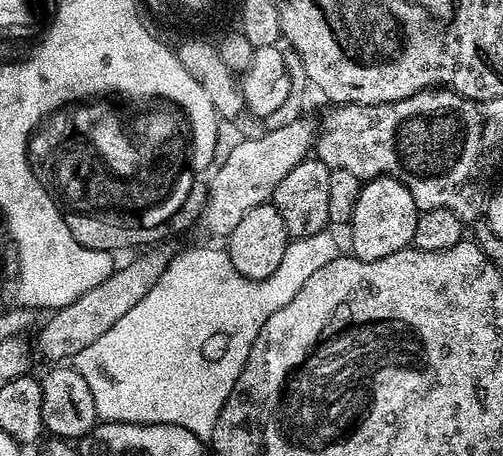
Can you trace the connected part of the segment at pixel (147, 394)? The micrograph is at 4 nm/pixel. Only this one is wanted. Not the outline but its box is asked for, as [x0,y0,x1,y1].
[74,232,338,439]

